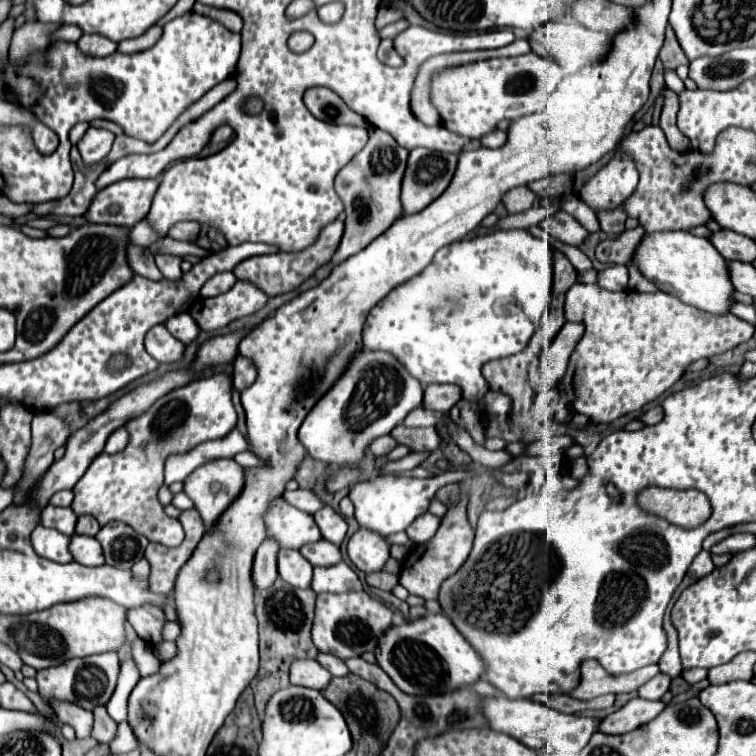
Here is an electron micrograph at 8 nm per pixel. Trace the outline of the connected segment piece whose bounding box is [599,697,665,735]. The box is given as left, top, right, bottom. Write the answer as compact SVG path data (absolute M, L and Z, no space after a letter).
M641 697L631 699L619 711L607 715L599 725L599 731L607 733L607 735L627 733L631 729L641 727L643 723L649 723L657 713L661 713L663 707L665 707L665 703L661 703L661 701L647 701Z

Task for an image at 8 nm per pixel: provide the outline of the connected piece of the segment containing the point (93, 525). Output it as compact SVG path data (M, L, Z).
M79 515L79 519L77 519L77 527L75 527L77 533L95 537L99 529L101 529L101 525L97 523L97 519L93 519L93 517L89 517L89 515Z

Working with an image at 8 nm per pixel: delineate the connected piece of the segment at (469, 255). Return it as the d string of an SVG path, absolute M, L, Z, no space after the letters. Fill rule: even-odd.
M525 229L495 231L483 237L463 239L439 249L425 273L393 289L385 301L369 311L363 347L393 353L423 387L429 383L453 383L461 387L467 401L479 401L489 391L481 367L491 359L509 357L527 347L549 307L551 287L553 247L547 241Z

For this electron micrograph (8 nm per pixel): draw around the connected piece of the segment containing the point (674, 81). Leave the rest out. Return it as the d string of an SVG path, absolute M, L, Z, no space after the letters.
M665 69L665 85L667 85L671 91L675 91L675 93L679 93L679 91L685 89L683 81L681 81L681 79L675 75L675 71L671 71L671 69Z

